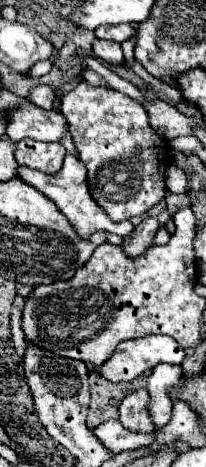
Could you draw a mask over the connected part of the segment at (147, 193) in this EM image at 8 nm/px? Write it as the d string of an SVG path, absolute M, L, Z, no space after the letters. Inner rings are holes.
M80 82L60 102L80 160L88 170L90 194L110 220L122 222L140 216L164 198L164 172L170 164L170 146L150 126L142 102L114 88L90 86L88 82Z

